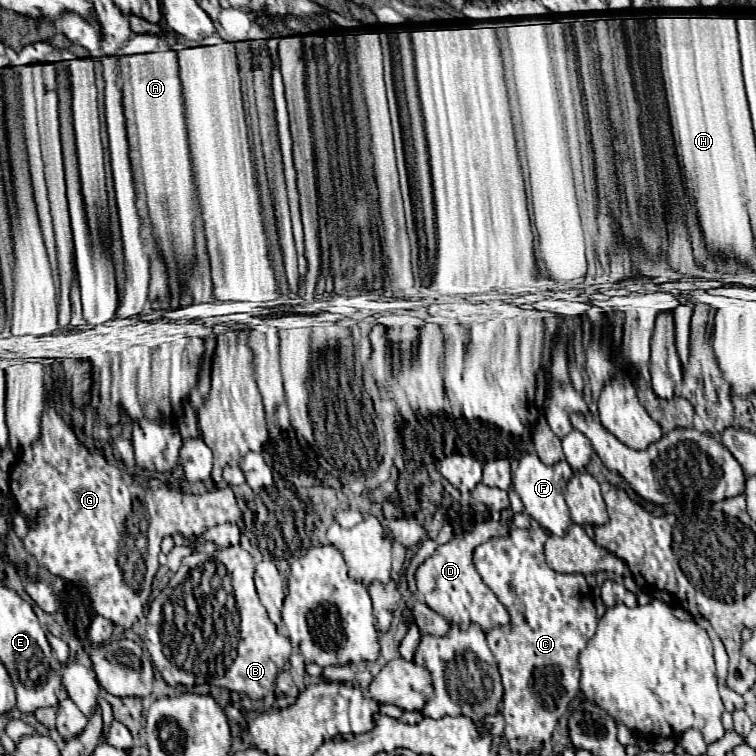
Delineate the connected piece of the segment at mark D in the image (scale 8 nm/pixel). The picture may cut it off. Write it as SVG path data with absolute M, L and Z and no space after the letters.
M484 521L476 523L470 531L464 531L460 535L454 535L448 543L440 545L428 559L424 559L418 569L416 569L416 587L418 587L418 597L446 617L452 623L458 623L460 627L468 627L468 623L478 623L484 631L496 627L496 625L506 625L508 623L508 613L504 605L496 599L490 587L484 585L480 573L474 567L472 553L478 545L488 541L488 537L504 533L506 525L500 521Z

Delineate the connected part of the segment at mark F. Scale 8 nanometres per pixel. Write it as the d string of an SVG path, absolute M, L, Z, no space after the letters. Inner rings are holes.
M524 455L520 459L520 467L512 477L512 487L520 495L526 507L526 513L554 535L564 535L568 525L572 523L568 505L564 501L564 485L566 485L566 477L564 477L562 465L560 463L544 465L536 455Z

